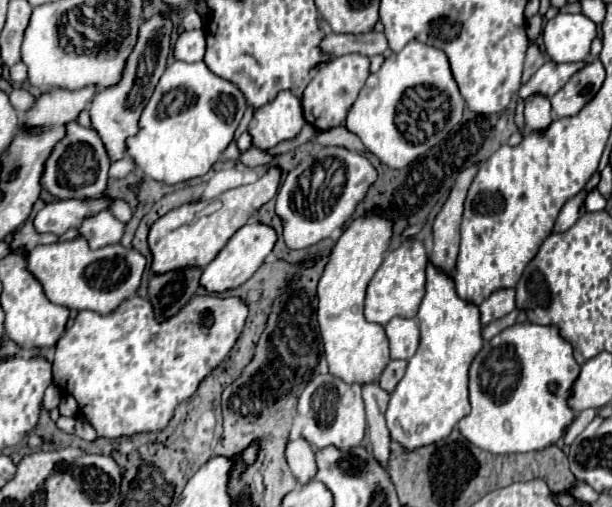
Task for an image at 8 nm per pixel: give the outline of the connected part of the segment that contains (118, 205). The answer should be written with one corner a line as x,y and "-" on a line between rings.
111,199
109,209
111,209
111,213
113,213
119,221
123,221
123,223
127,223
127,221
131,219
131,207
129,207
129,203
123,201
123,199

